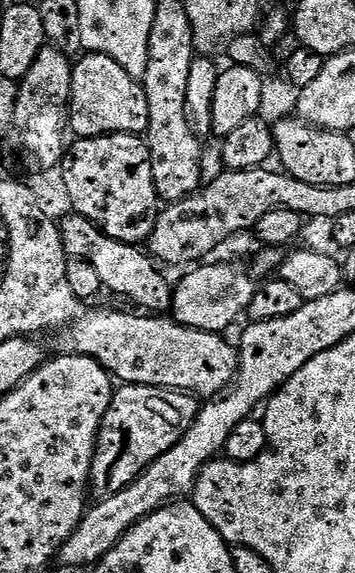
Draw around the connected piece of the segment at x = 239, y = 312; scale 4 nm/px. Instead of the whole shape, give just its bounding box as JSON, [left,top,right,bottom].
[169,263,257,335]

